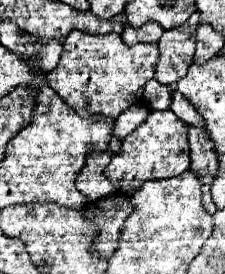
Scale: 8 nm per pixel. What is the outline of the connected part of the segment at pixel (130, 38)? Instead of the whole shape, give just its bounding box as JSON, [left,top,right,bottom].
[123,24,149,46]

